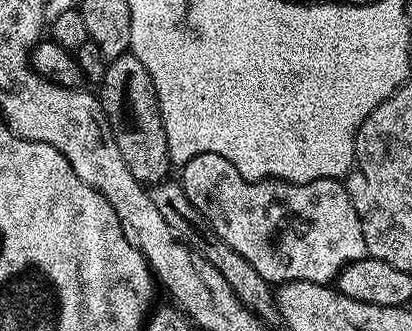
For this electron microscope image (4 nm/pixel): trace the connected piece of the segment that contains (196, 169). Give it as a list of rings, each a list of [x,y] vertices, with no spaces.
[[[196,155],[196,159],[192,159],[186,165],[181,166],[180,173],[182,173],[182,177],[180,176],[182,190],[186,192],[192,207],[196,207],[196,211],[204,218],[214,236],[228,247],[232,247],[232,251],[236,251],[236,255],[240,255],[245,259],[268,282],[311,281],[312,283],[324,285],[333,282],[338,274],[341,273],[343,267],[352,264],[353,261],[359,261],[361,257],[367,256],[360,219],[356,215],[356,207],[352,207],[348,191],[341,180],[316,179],[299,185],[291,181],[276,181],[273,179],[268,181],[249,181],[240,175],[240,171],[236,171],[236,167],[232,167],[232,163],[228,163],[228,159],[224,159],[220,155]]]

